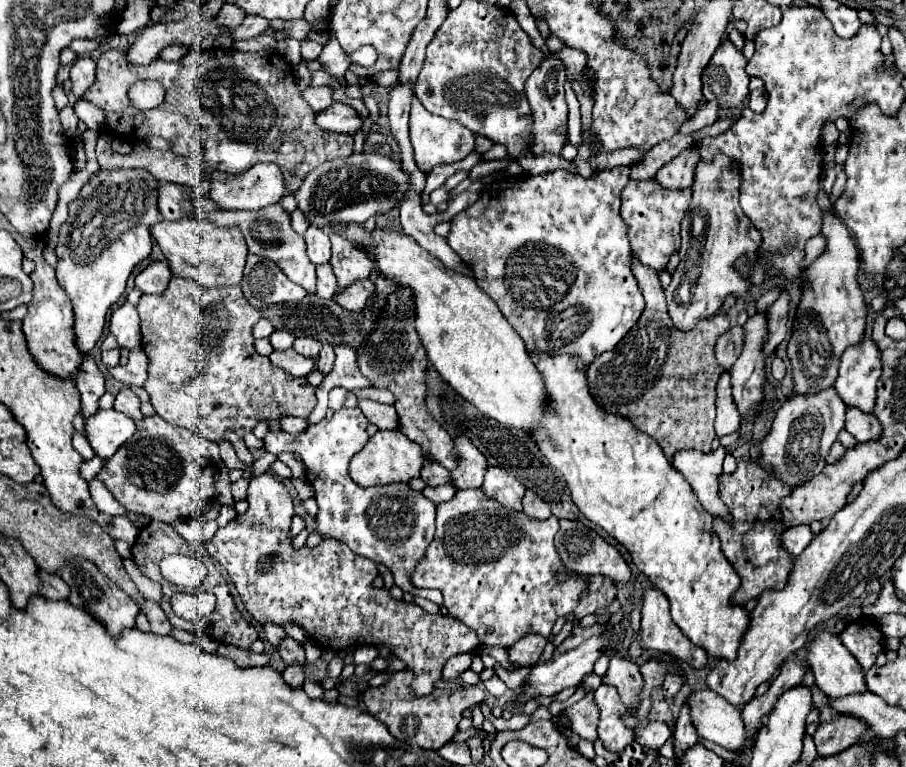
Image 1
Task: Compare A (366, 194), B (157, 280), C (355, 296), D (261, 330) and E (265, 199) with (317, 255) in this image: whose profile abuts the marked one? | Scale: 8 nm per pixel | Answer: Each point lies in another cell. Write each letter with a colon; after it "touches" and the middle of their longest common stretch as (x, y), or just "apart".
A: touches (317, 226)
B: apart
C: apart
D: apart
E: apart

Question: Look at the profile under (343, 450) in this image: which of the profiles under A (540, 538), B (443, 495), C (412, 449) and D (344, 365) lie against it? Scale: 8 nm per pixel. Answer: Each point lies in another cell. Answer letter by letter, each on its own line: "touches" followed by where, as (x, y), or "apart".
A: touches (422, 557)
B: touches (428, 499)
C: touches (369, 486)
D: touches (316, 422)

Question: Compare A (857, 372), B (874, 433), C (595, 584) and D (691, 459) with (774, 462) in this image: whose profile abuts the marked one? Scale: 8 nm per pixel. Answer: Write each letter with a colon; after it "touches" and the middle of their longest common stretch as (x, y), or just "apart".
A: touches (840, 397)
B: touches (844, 417)
C: apart
D: apart

